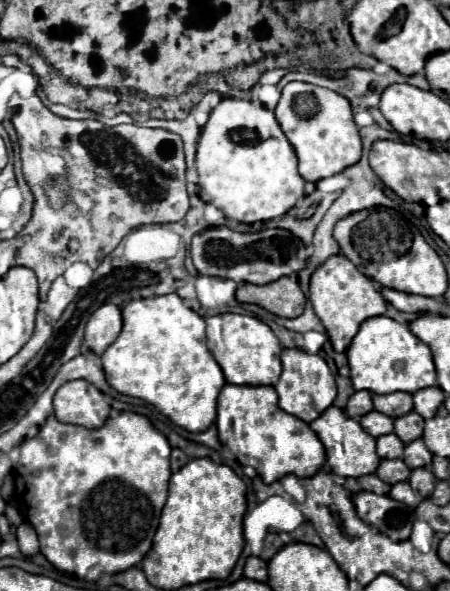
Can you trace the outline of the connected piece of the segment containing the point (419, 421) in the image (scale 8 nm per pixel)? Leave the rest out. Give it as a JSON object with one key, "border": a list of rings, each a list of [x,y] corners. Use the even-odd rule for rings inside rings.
{"border":[[[410,411],[408,415],[402,415],[394,421],[394,433],[408,445],[416,439],[422,437],[422,431],[424,431],[424,419],[416,413],[416,411]]]}

